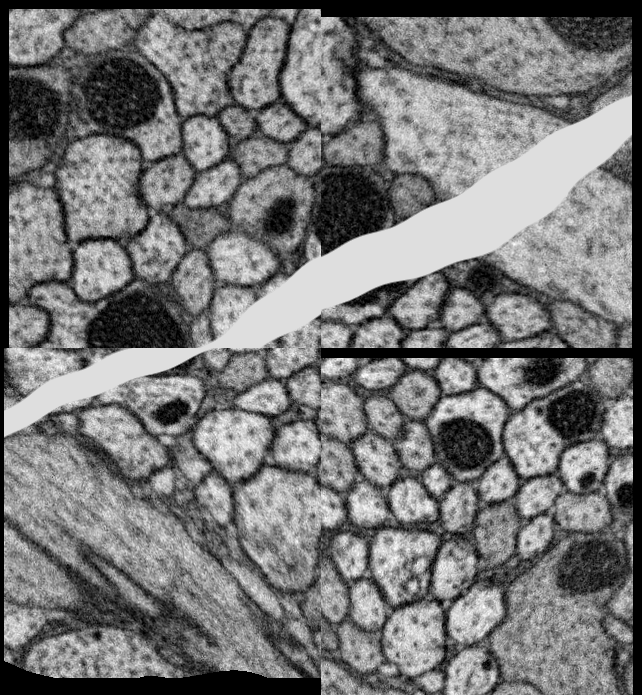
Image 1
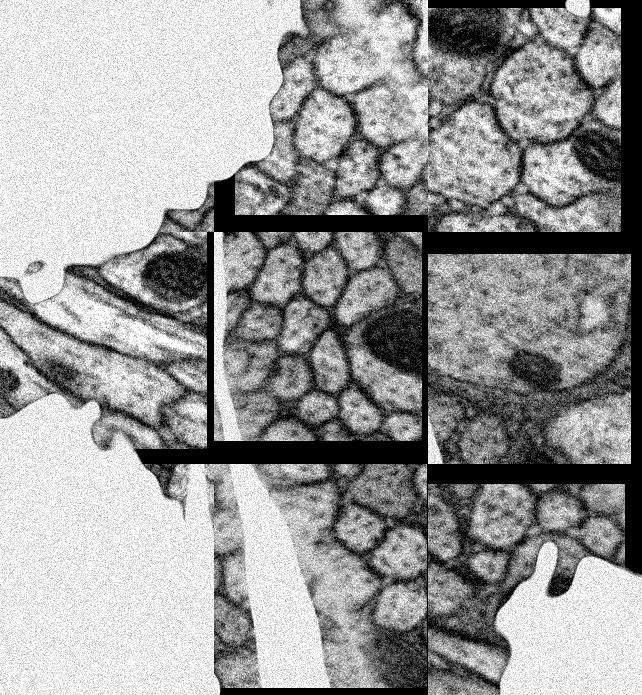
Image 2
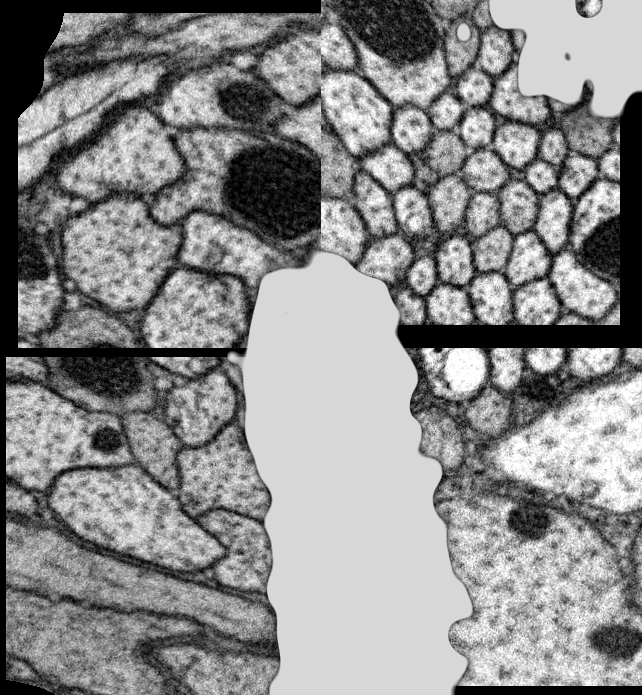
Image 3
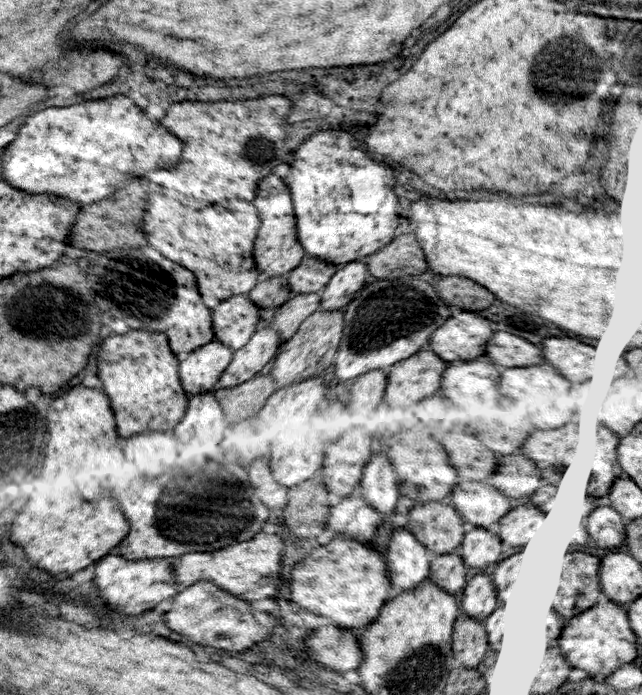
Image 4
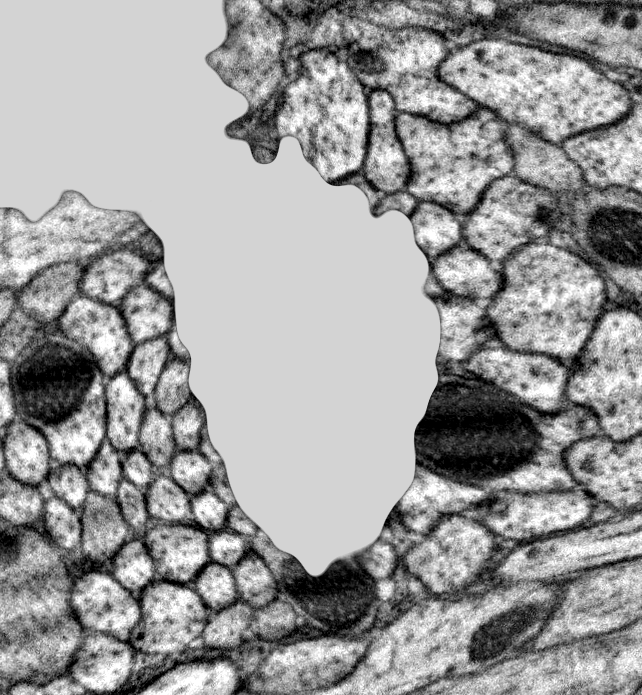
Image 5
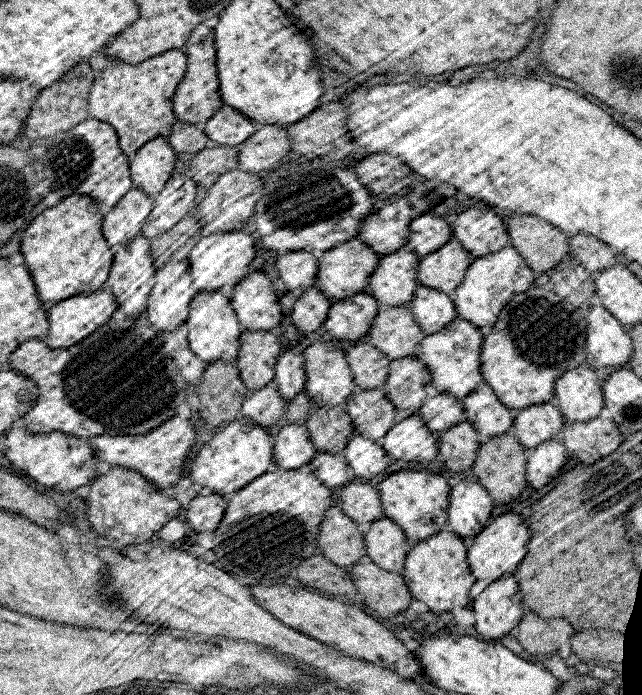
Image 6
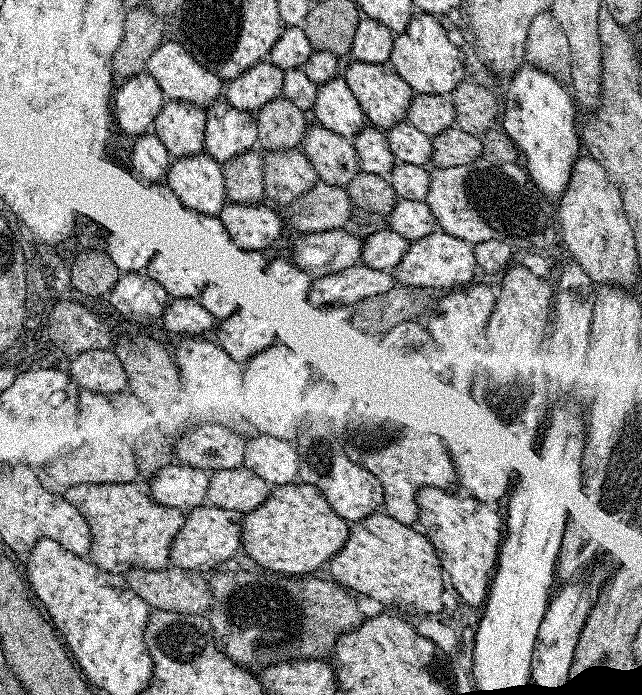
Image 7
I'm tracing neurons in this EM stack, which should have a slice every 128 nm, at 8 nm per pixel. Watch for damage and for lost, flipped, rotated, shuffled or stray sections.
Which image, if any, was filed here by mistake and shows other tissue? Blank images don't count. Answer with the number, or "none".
none

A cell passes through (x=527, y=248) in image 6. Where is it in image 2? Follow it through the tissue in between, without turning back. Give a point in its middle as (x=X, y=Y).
(x=414, y=274)

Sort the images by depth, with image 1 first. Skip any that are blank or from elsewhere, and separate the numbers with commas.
1, 4, 6, 5, 3, 7, 2

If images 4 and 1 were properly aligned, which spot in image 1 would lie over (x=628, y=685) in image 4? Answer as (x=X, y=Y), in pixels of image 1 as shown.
(x=439, y=686)

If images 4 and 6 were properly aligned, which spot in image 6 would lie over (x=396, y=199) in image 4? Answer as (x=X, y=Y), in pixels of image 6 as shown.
(x=305, y=73)

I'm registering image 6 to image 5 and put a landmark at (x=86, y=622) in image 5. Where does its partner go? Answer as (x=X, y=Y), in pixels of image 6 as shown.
(x=524, y=558)

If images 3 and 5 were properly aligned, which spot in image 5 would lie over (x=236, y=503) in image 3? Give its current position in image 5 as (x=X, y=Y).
(x=423, y=127)

